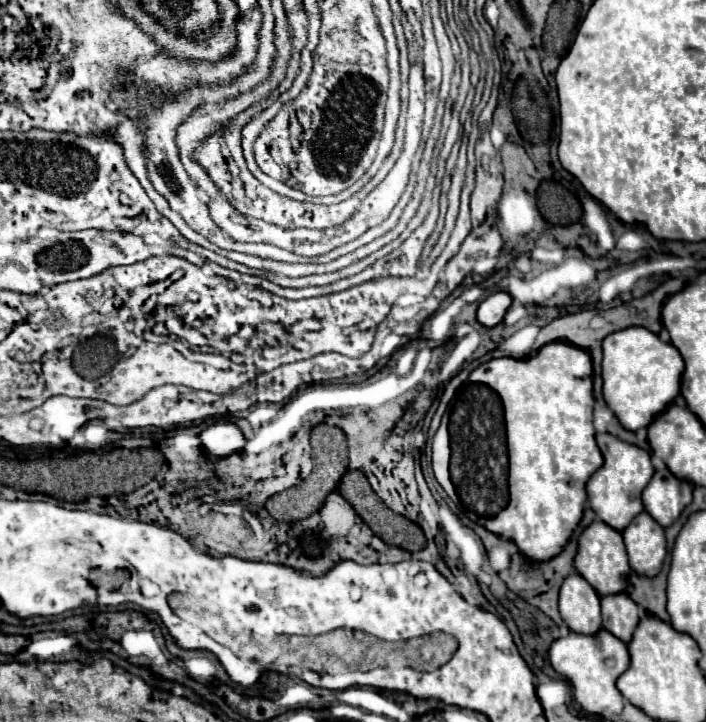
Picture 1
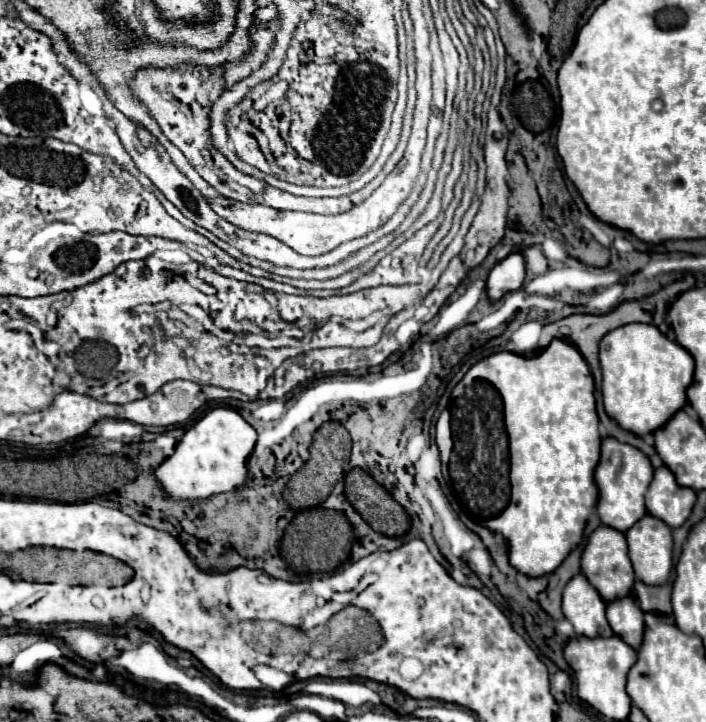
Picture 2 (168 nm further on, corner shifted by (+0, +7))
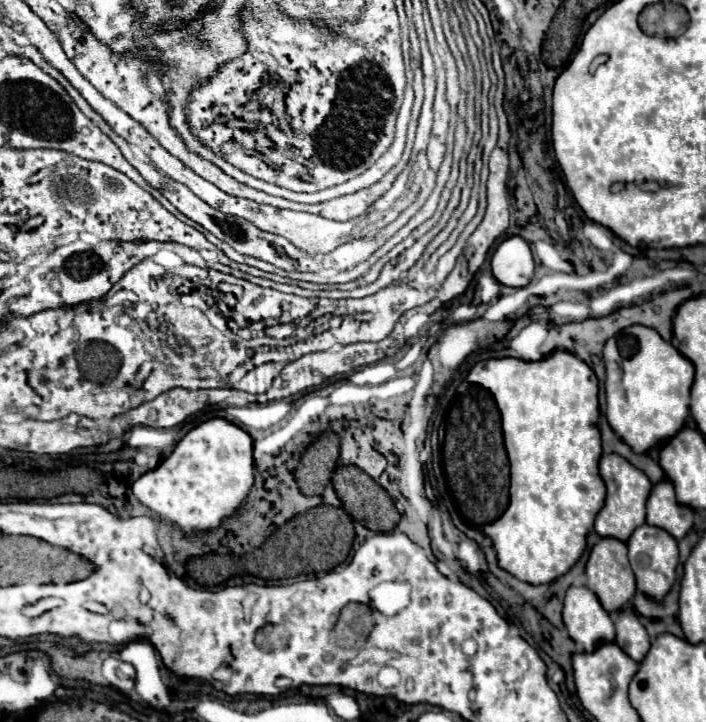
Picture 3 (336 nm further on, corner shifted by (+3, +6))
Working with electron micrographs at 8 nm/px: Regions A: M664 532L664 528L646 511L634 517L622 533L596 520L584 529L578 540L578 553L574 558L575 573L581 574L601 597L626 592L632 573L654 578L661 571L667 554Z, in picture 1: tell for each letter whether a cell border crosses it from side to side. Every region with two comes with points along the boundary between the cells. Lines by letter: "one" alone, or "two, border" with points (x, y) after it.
A: two, border (622, 533), (628, 565), (633, 572)

